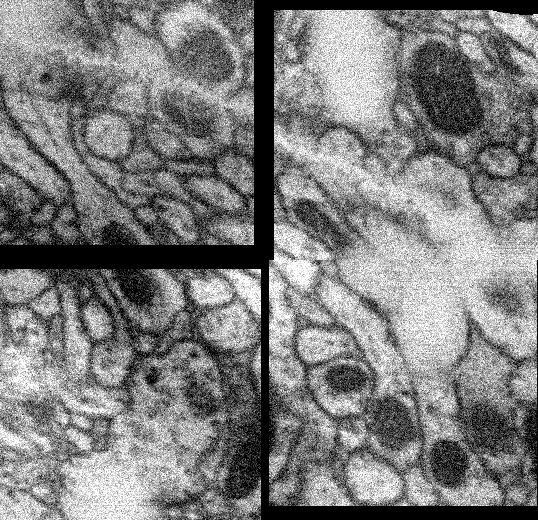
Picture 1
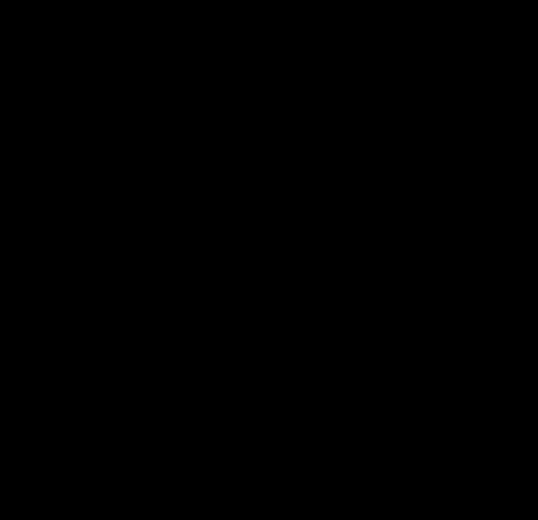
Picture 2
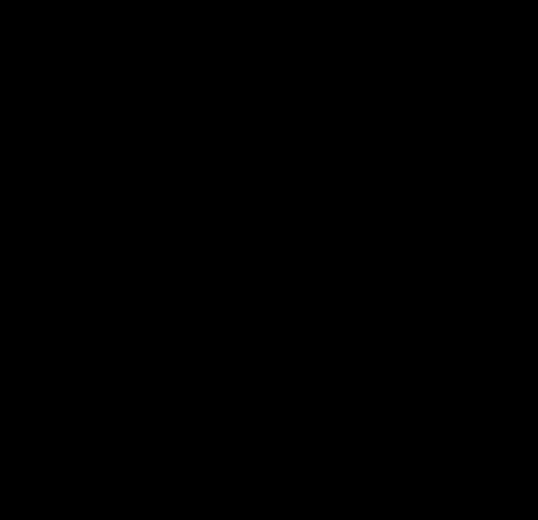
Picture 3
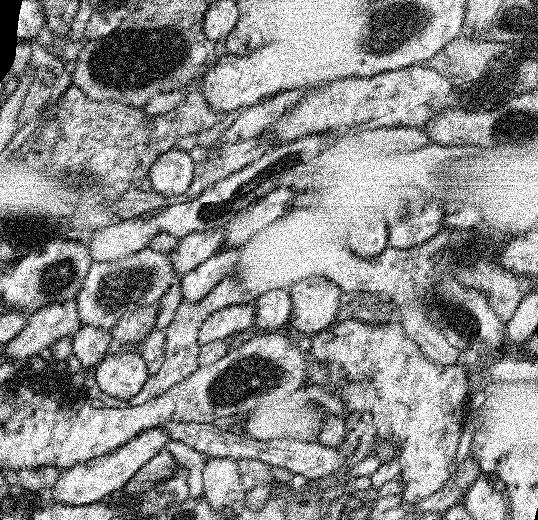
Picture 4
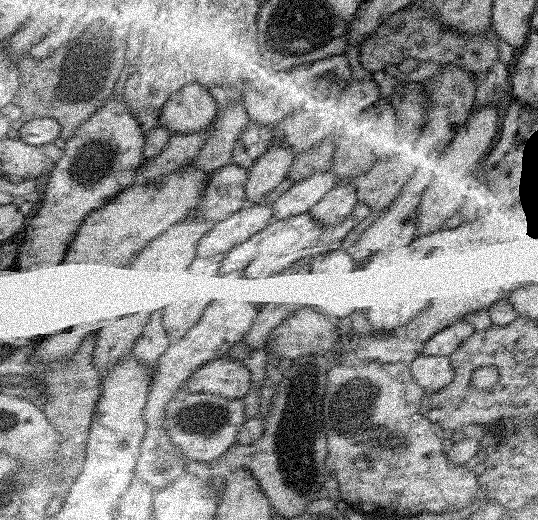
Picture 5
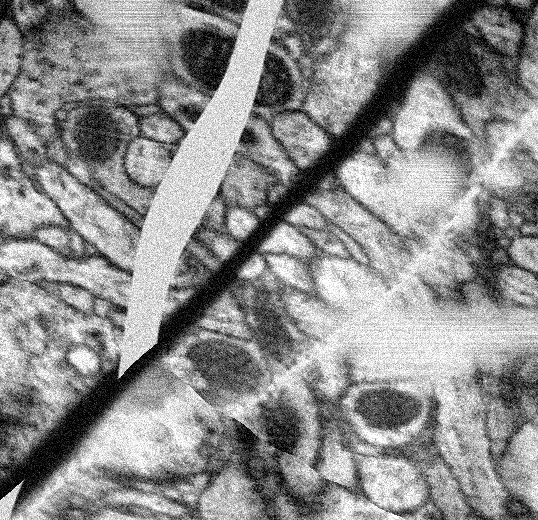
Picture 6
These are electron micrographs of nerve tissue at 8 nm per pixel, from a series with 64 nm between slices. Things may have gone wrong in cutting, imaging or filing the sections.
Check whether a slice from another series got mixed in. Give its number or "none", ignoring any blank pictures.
none

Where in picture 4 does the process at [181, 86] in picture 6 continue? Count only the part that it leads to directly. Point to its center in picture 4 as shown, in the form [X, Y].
[109, 292]

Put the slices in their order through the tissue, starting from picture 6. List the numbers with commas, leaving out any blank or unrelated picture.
6, 5, 1, 4

